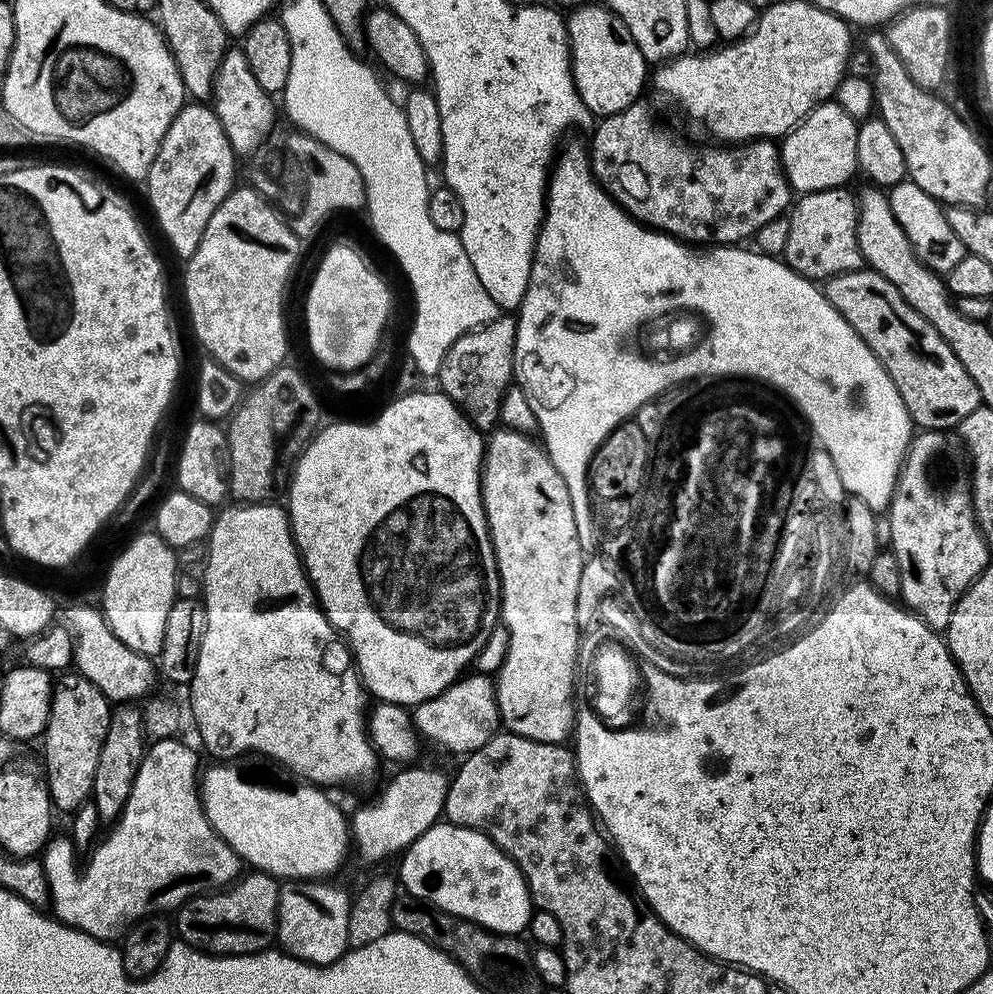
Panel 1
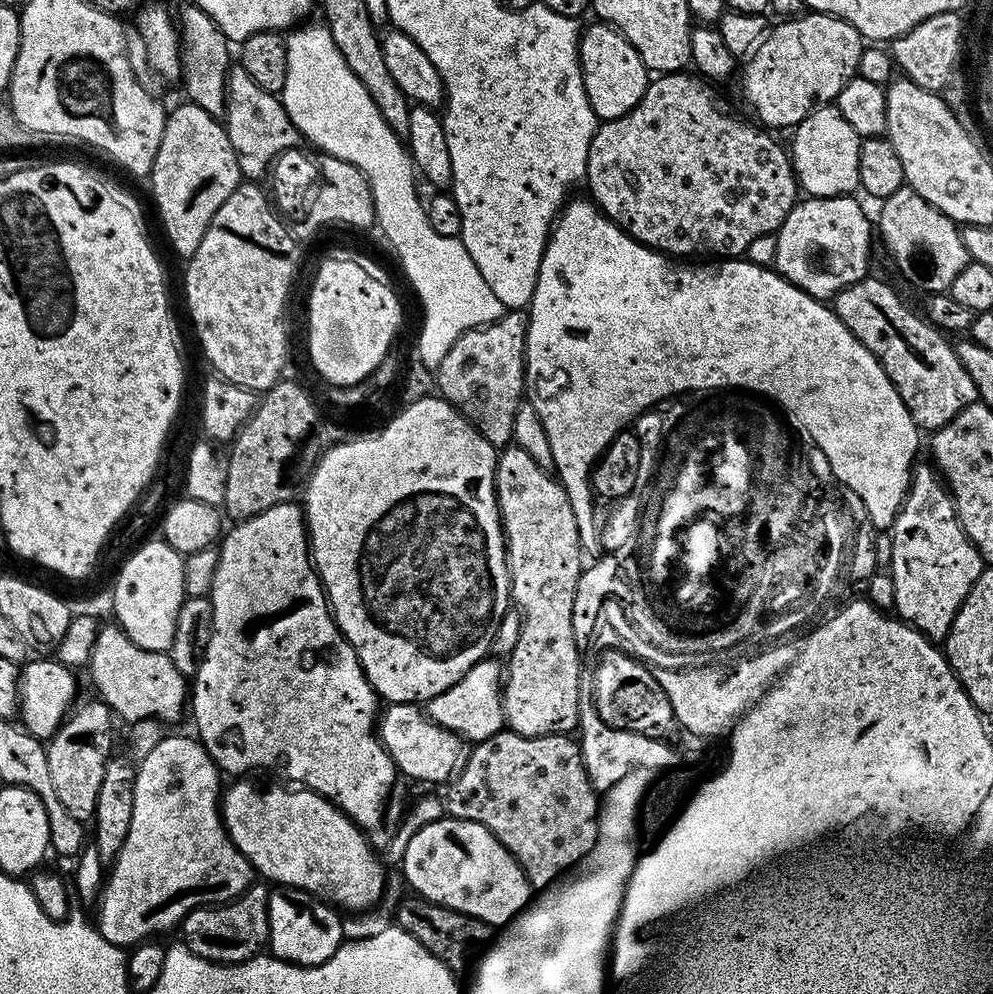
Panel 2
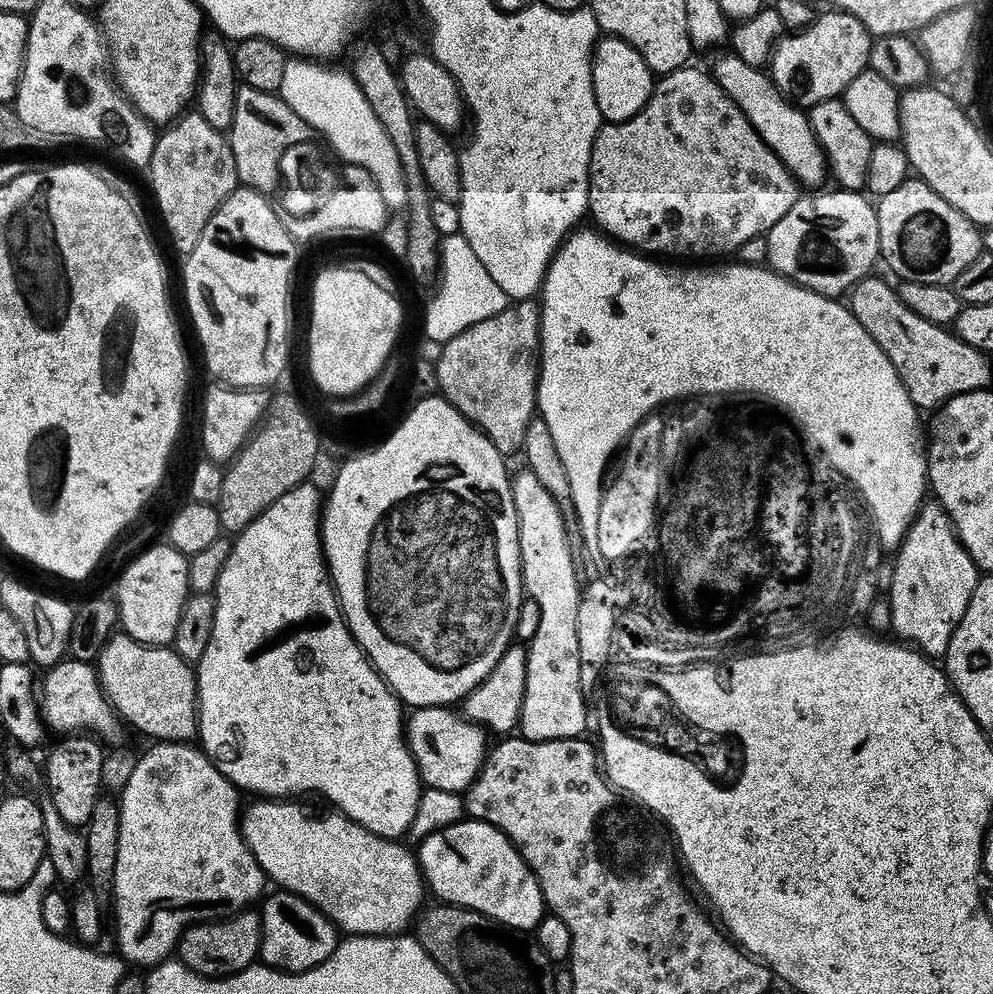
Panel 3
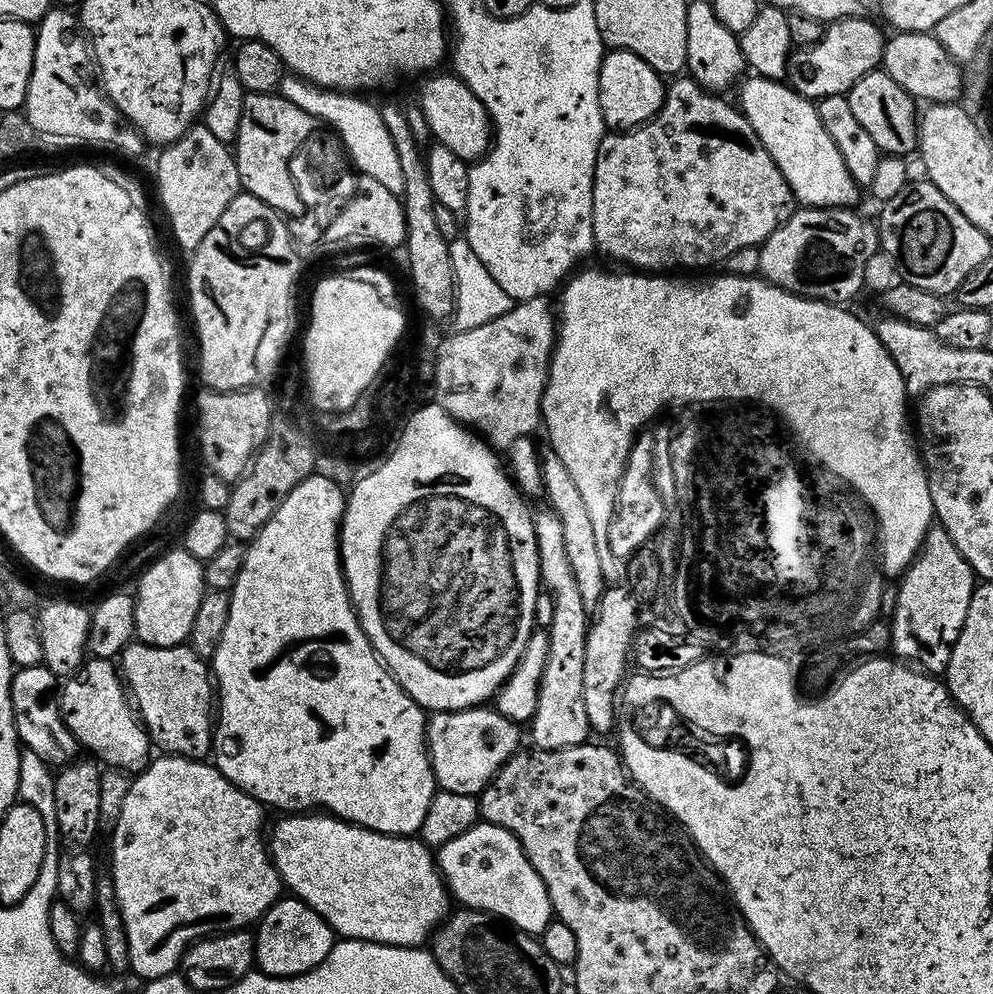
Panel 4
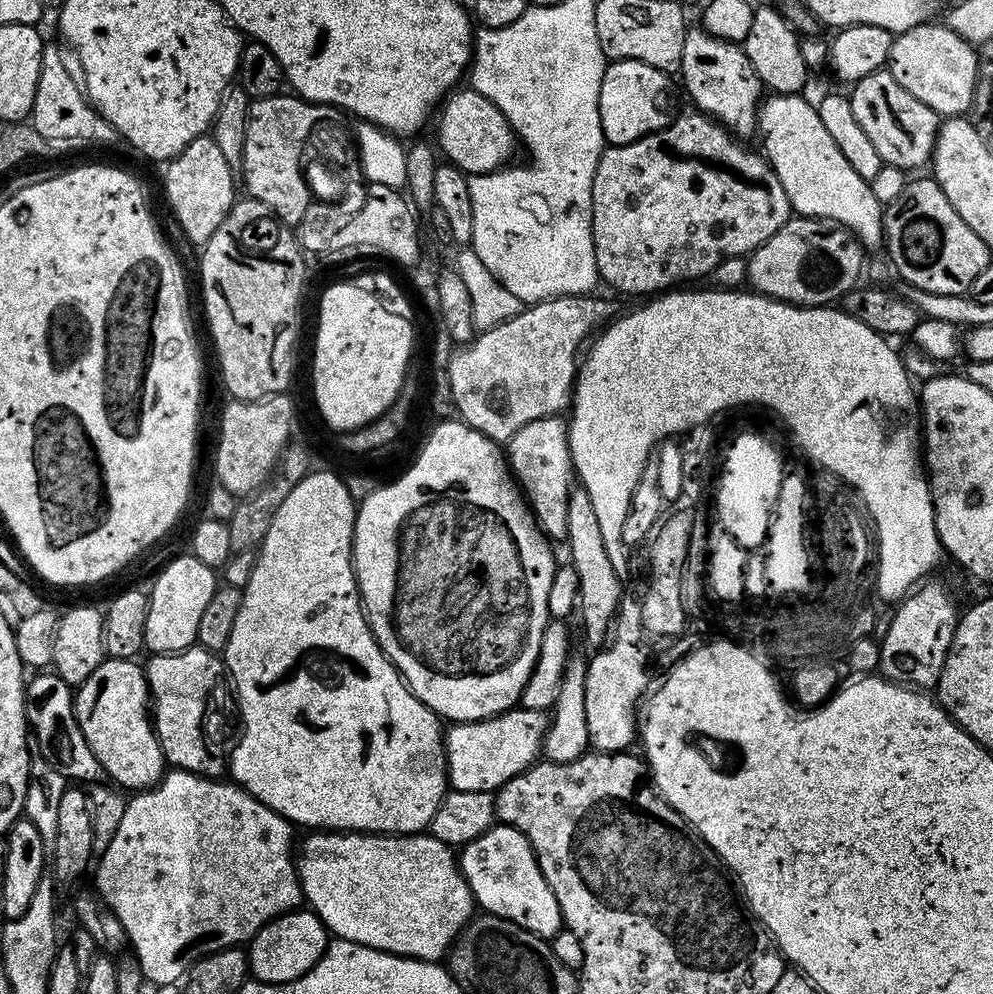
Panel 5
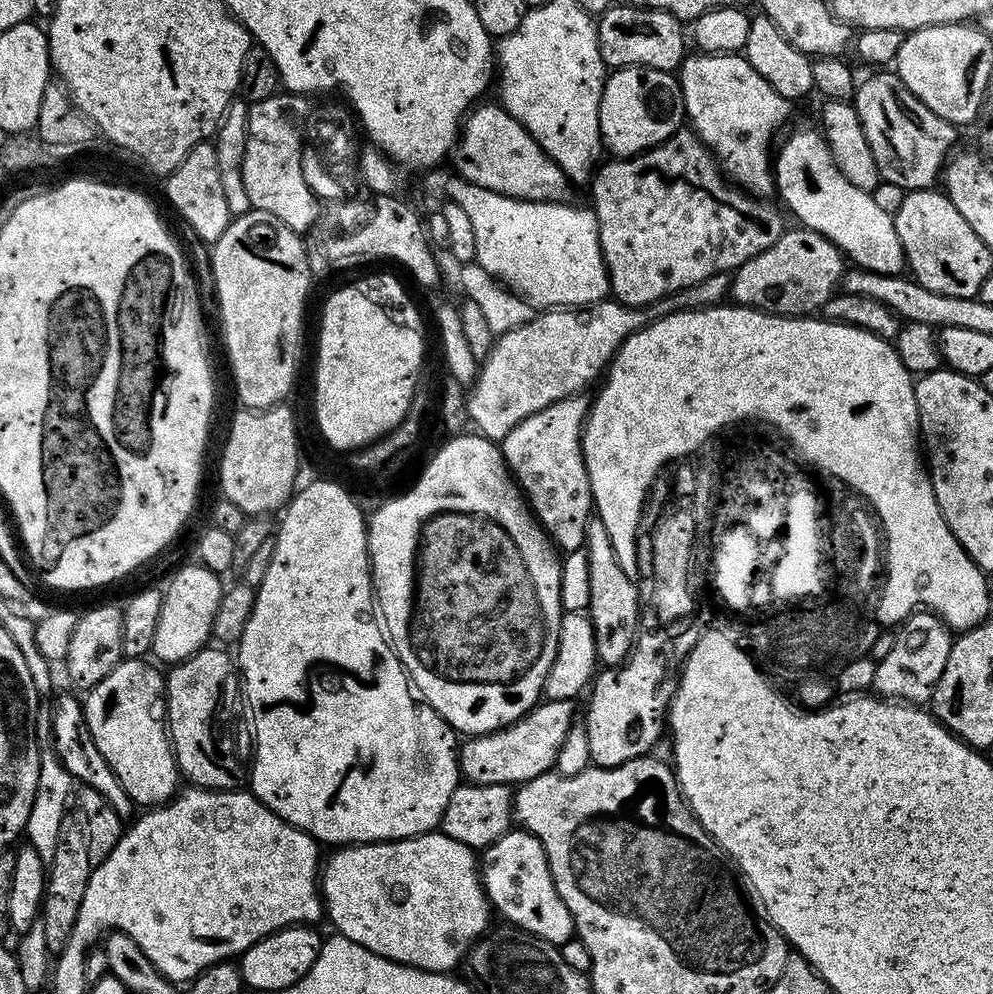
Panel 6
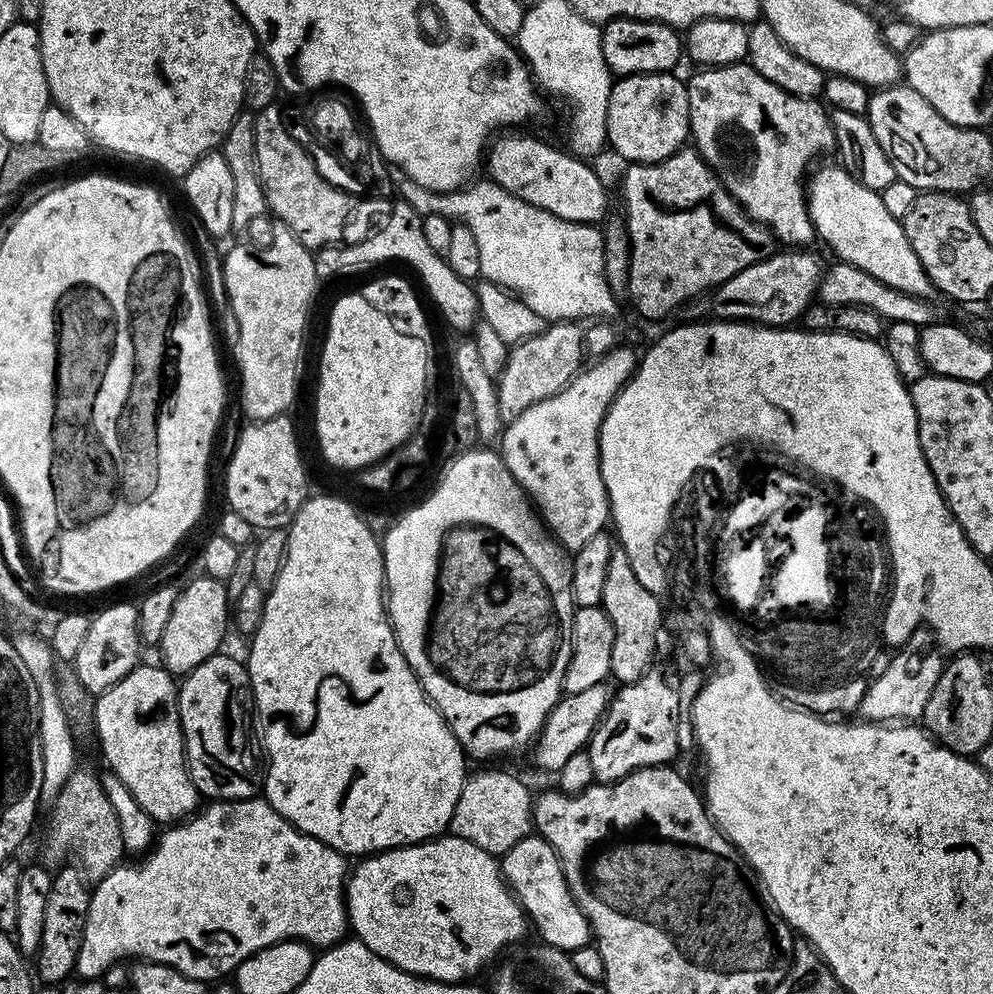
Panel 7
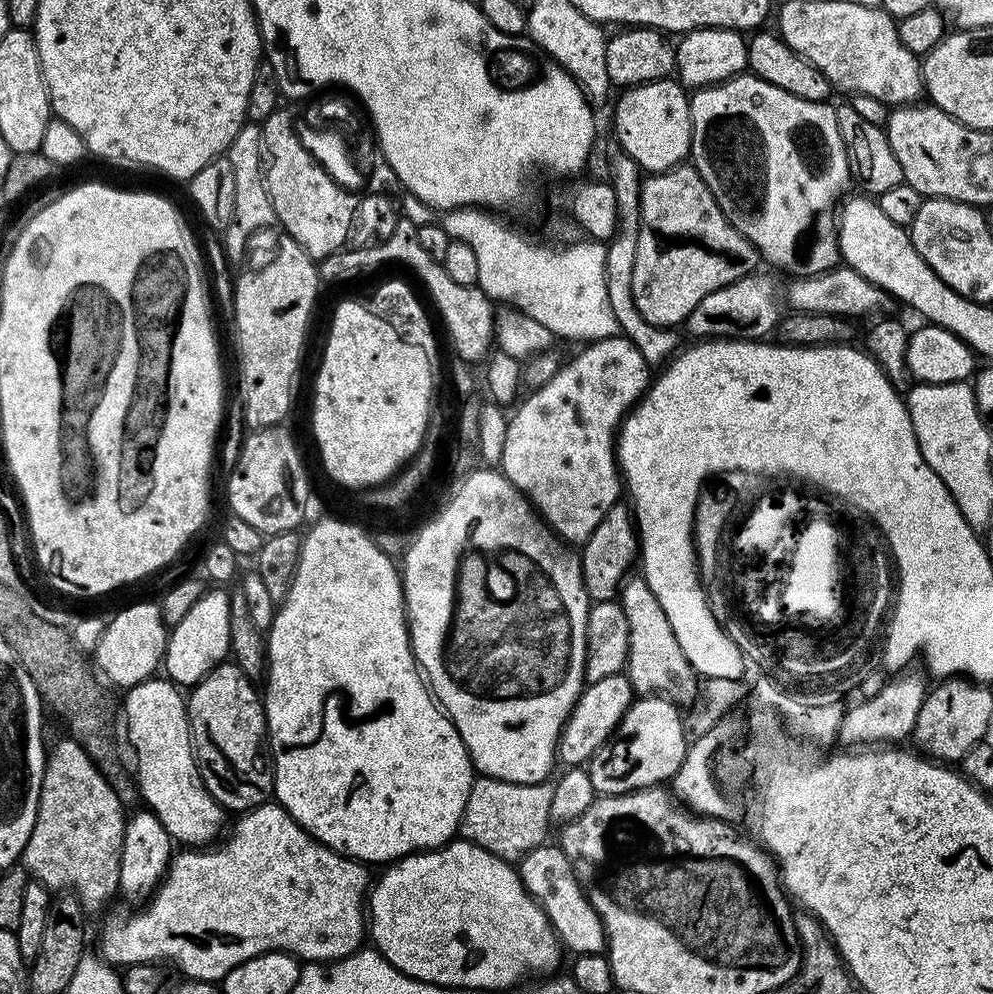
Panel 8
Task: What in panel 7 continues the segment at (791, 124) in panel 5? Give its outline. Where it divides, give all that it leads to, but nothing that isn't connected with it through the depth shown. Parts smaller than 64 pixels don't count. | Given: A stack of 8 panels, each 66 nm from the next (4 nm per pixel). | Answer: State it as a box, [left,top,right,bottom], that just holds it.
[806,166,934,297]

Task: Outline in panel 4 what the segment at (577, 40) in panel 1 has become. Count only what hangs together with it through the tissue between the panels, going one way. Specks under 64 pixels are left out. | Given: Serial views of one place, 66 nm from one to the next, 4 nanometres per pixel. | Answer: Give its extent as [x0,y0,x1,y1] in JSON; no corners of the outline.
[598,51,665,130]

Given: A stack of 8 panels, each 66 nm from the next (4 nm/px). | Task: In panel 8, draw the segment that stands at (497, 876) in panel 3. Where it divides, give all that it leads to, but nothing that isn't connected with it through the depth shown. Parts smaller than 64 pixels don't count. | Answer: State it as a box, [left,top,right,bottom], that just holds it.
[518,842,606,956]

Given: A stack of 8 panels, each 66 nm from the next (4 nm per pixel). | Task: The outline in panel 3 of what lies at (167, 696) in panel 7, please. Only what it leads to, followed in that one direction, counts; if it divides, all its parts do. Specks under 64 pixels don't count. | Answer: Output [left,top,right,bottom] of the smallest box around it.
[38,658,122,742]

